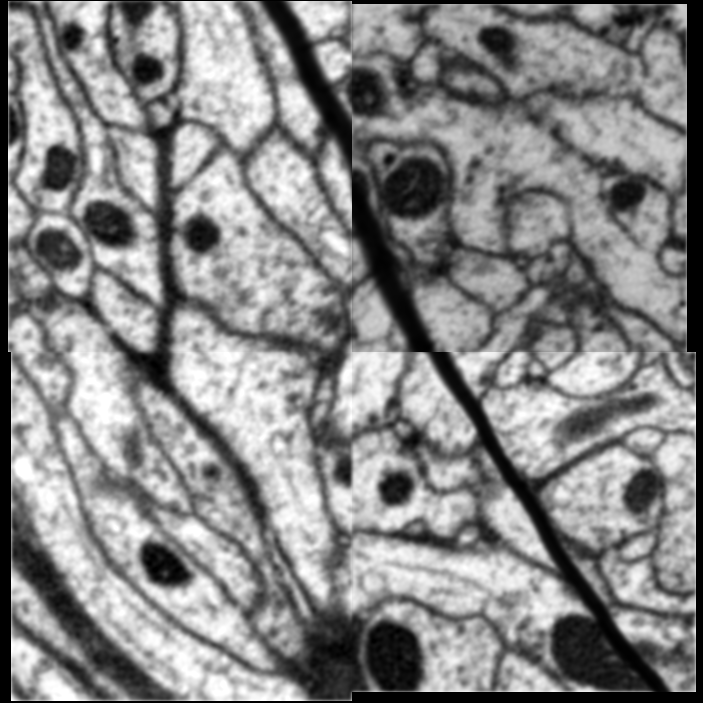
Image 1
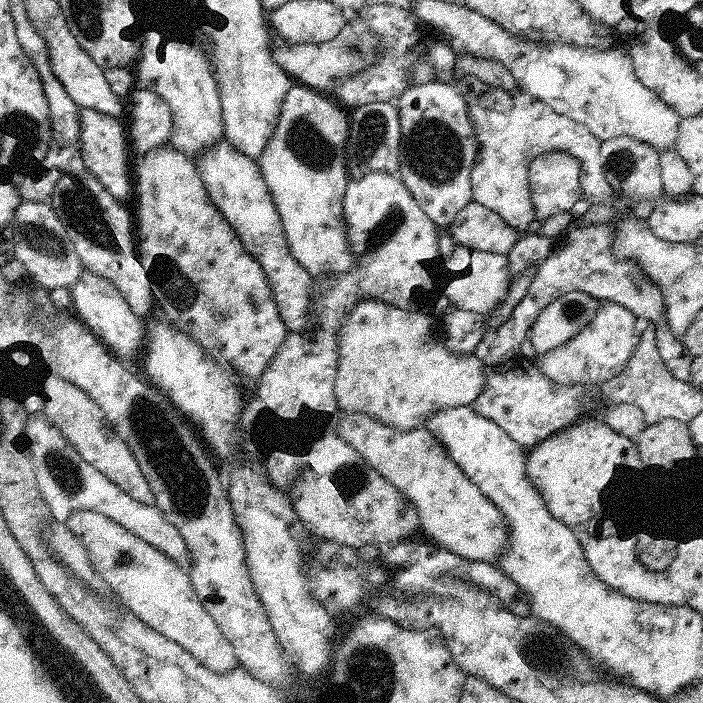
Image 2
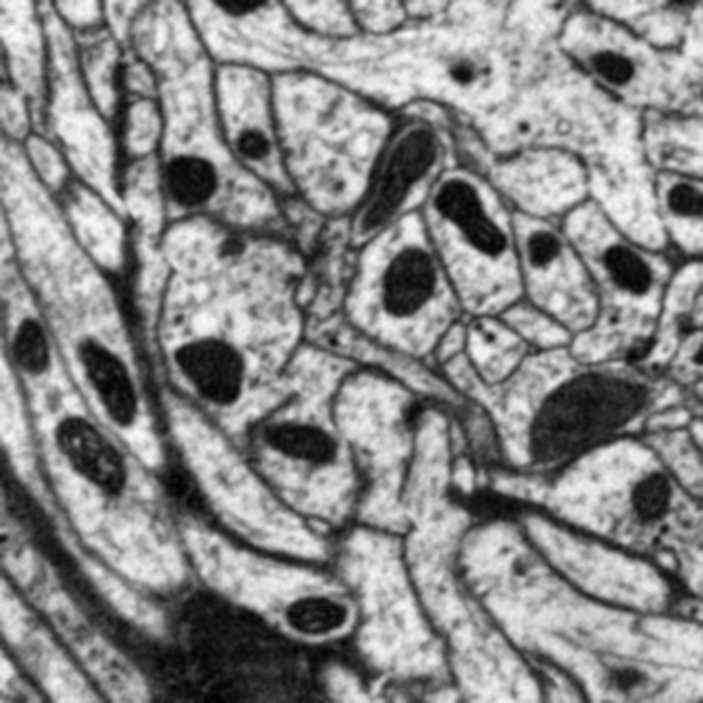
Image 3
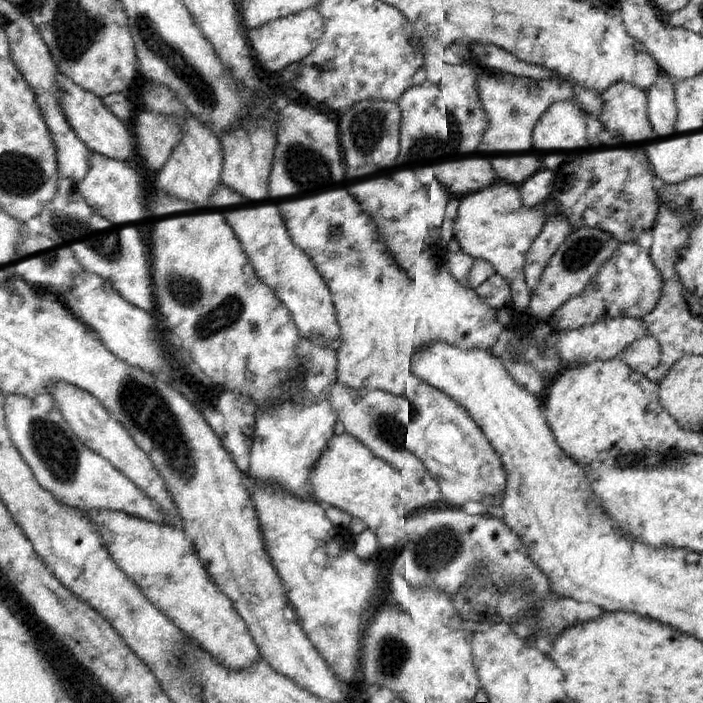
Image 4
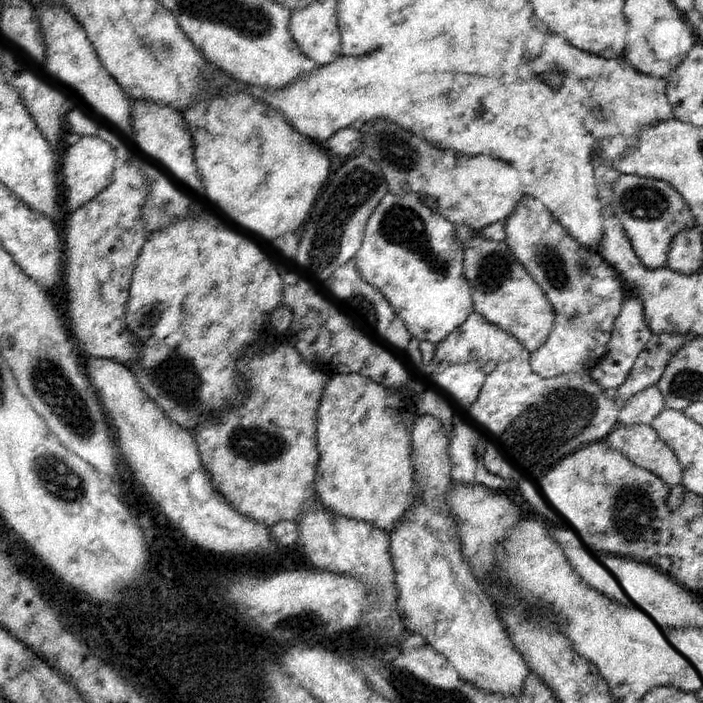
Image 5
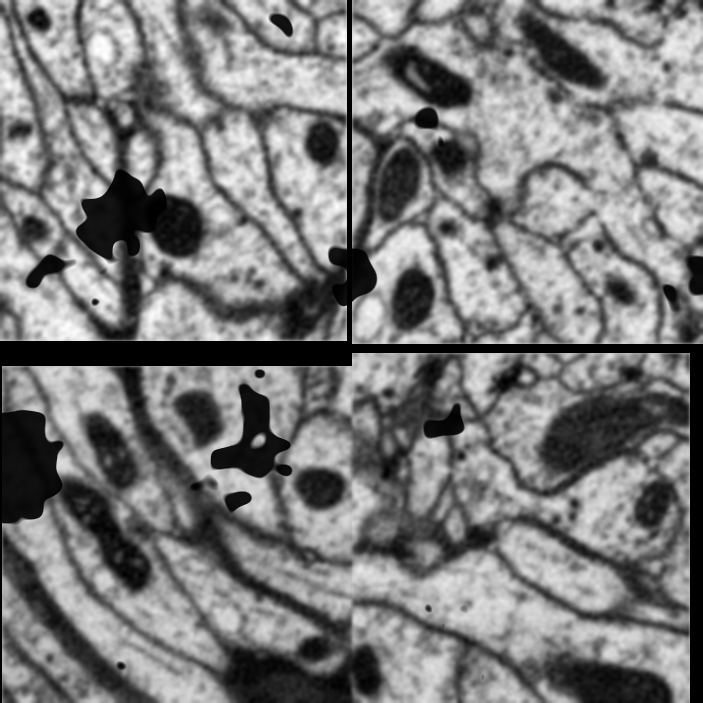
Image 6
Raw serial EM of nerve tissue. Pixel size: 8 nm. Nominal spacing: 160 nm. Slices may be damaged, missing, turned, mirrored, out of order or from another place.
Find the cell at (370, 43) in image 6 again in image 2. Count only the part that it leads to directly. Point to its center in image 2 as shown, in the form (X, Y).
(305, 21)

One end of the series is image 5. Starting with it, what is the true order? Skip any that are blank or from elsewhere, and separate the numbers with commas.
5, 3, 6, 1, 2, 4

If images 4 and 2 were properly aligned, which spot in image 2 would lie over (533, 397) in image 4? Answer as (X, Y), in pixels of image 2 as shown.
(518, 450)

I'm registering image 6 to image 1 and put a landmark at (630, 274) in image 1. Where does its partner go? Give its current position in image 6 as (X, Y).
(660, 254)

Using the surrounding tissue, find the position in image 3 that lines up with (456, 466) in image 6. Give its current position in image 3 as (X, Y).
(458, 436)

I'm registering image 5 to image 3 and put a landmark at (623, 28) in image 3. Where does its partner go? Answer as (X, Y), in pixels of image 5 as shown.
(554, 32)

